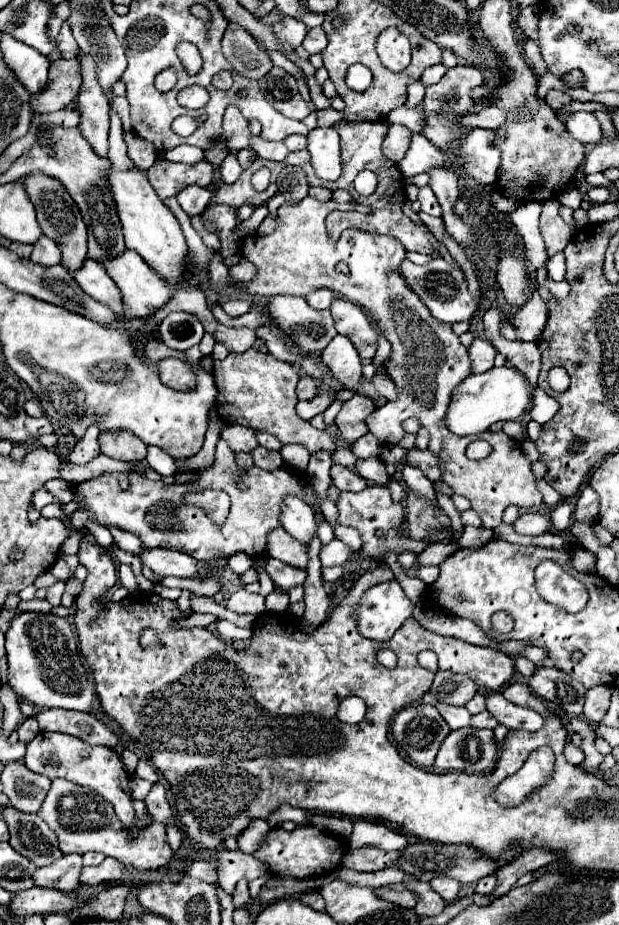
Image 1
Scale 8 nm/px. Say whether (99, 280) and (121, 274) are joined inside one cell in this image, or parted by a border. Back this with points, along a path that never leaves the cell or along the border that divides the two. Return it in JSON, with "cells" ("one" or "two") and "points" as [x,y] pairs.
{"cells":"two","points":[[101,261],[104,269],[106,269],[112,281],[116,283],[116,287],[120,290],[124,306],[124,312],[121,316]]}

